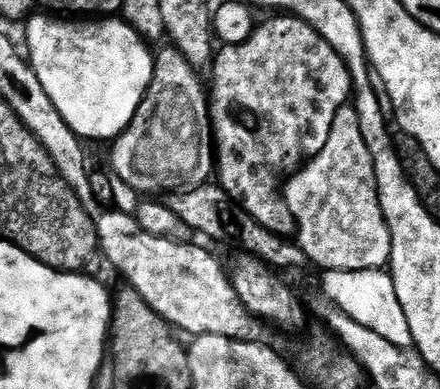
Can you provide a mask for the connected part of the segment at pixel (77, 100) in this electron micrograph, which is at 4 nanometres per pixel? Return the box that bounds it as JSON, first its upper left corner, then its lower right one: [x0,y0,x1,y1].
[25,16,154,139]

